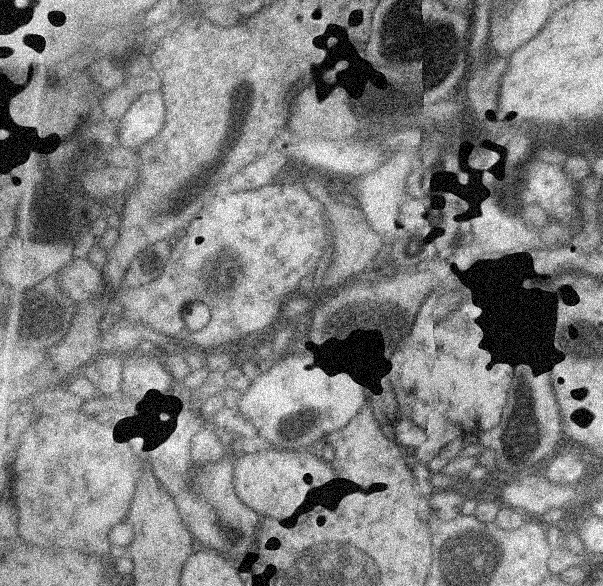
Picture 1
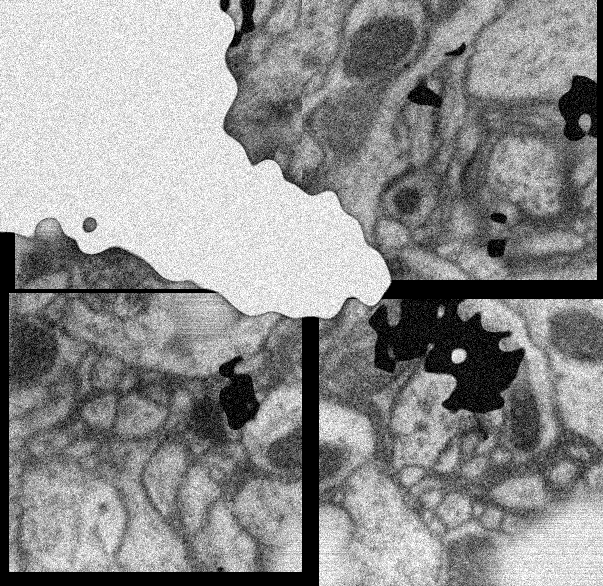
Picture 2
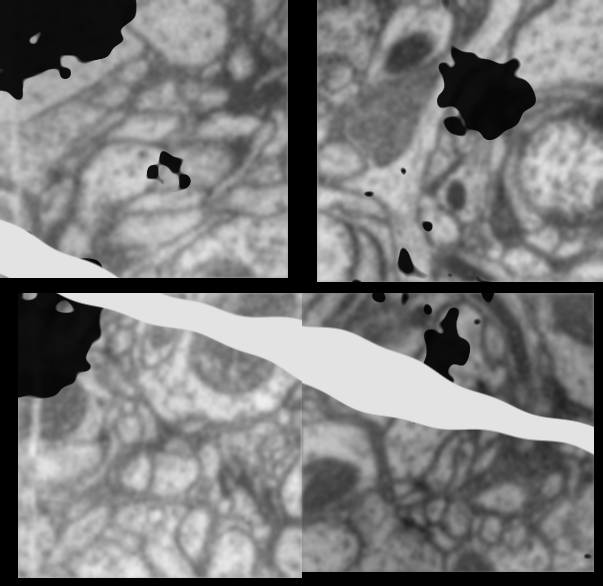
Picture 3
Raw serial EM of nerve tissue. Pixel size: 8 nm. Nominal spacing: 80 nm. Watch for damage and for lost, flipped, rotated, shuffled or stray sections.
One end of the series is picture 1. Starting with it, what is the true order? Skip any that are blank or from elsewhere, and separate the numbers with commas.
1, 2, 3

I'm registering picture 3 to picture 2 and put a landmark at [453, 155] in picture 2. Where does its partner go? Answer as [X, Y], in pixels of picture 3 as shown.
[494, 152]

